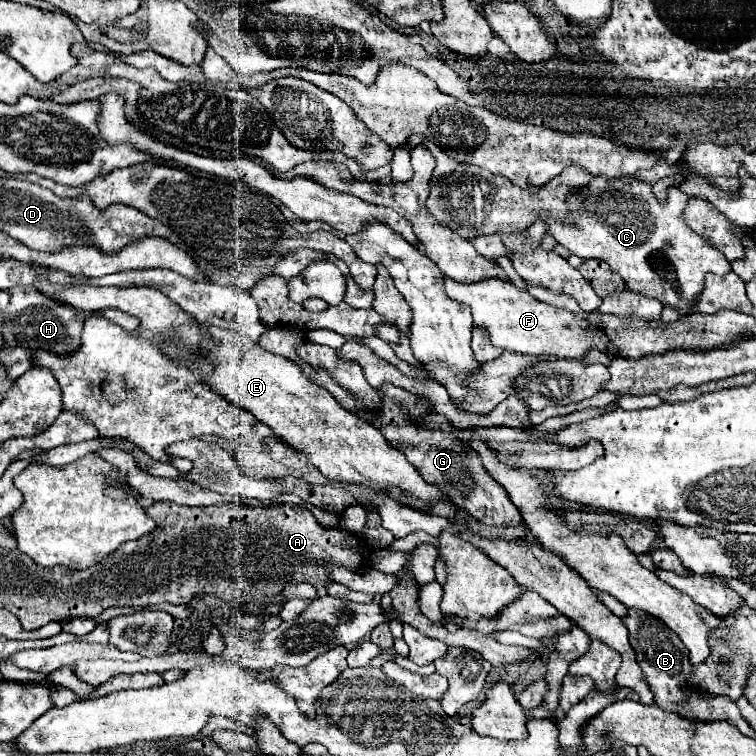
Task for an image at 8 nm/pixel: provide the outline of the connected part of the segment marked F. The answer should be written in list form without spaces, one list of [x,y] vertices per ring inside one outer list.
[[[445,278],[445,292],[473,310],[475,324],[483,326],[489,332],[491,344],[501,350],[511,350],[517,354],[533,354],[533,356],[555,356],[559,360],[573,358],[583,360],[589,350],[607,352],[609,338],[603,332],[593,330],[585,320],[575,314],[555,308],[551,304],[539,302],[531,294],[519,290],[513,282],[505,282],[499,278],[489,278],[477,284],[459,284]]]

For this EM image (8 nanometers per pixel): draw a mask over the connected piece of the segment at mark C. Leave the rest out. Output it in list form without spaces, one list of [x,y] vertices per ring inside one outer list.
[[[601,176],[587,188],[571,194],[567,202],[581,228],[557,224],[557,220],[543,212],[541,218],[551,226],[551,236],[583,260],[595,258],[607,262],[633,292],[655,298],[663,306],[677,308],[681,316],[693,314],[707,272],[719,276],[729,272],[725,256],[721,256],[717,248],[711,248],[711,244],[705,244],[705,240],[677,216],[675,206],[671,206],[671,190],[667,204],[657,204],[647,182],[621,184]]]

